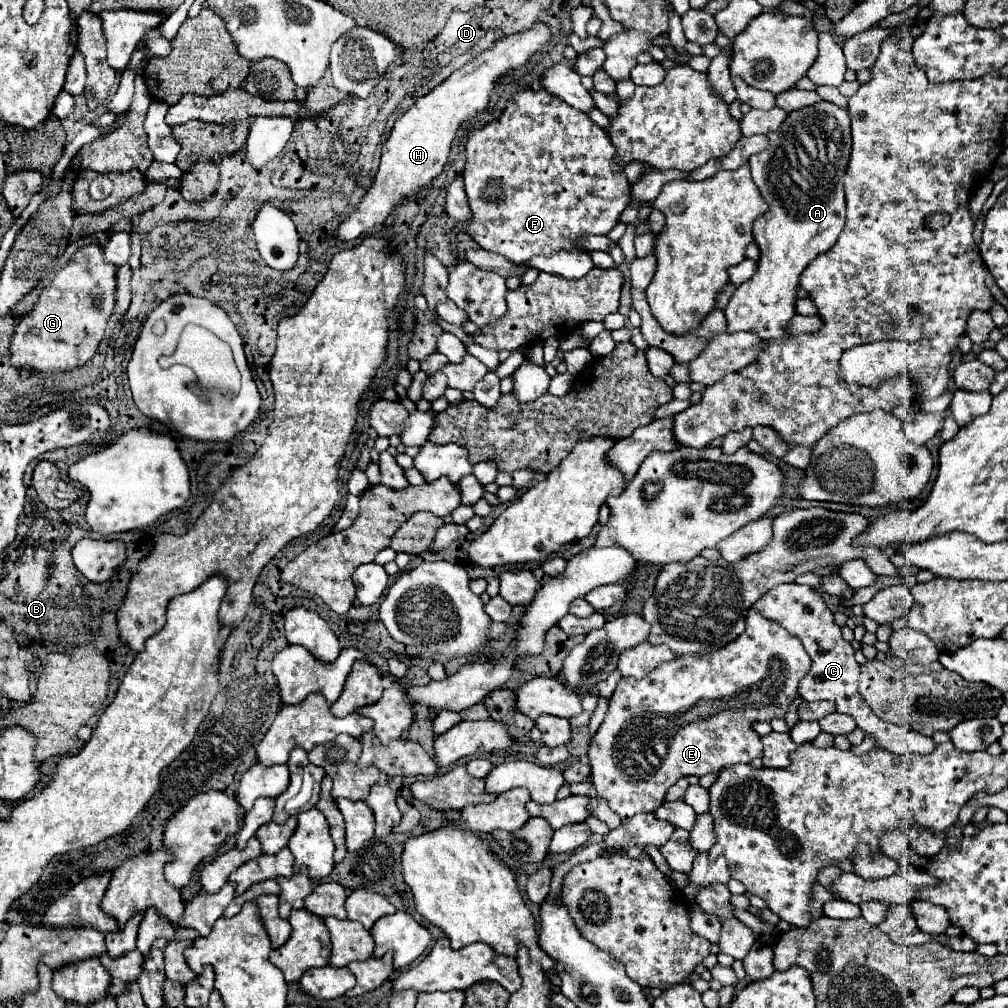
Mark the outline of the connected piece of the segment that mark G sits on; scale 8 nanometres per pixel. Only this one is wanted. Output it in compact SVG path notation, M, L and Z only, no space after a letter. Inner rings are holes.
M99 245L81 247L71 261L57 271L35 307L23 315L11 337L11 361L37 371L69 371L85 365L97 351L115 305L115 267L103 259Z

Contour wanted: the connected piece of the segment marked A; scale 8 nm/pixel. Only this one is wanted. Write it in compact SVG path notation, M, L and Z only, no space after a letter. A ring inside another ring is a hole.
M819 101L791 111L767 139L767 149L749 157L753 183L769 203L769 211L753 223L753 241L759 247L757 271L735 289L723 309L729 333L751 331L765 341L787 337L785 327L795 315L799 275L819 253L833 247L845 225L841 177L851 153L849 113L829 101Z

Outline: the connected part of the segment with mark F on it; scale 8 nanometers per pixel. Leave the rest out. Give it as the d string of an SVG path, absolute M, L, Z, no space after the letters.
M521 89L507 101L507 107L495 121L469 133L463 183L471 219L461 223L461 231L471 235L479 247L499 253L513 263L561 249L577 249L573 239L581 235L607 235L627 207L631 191L627 177L613 173L613 157L615 149L605 129L597 127L585 113L565 105L559 97L545 95L537 101L537 91Z

